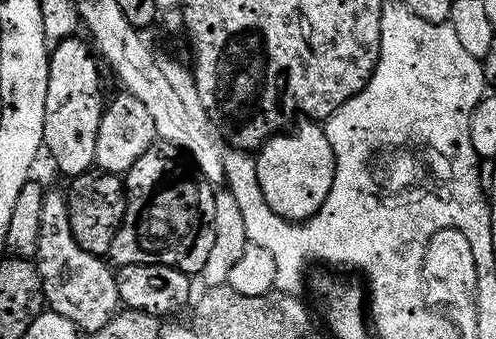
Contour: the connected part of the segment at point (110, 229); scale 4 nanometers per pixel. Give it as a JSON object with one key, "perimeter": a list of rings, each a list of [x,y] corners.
{"perimeter":[[[94,168],[85,174],[76,175],[70,182],[73,183],[69,190],[64,191],[64,196],[71,236],[75,236],[83,252],[98,256],[108,255],[111,240],[116,236],[125,215],[125,183],[122,175],[109,174],[106,170]]]}

